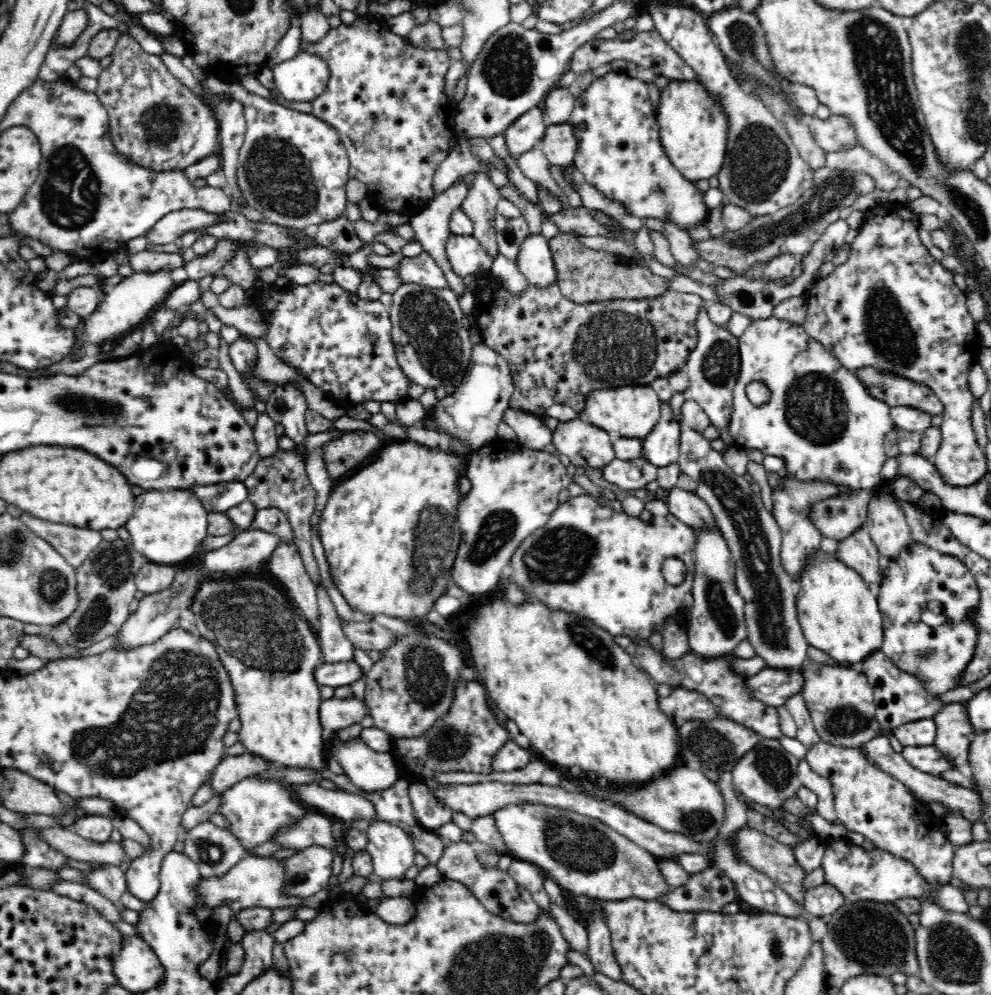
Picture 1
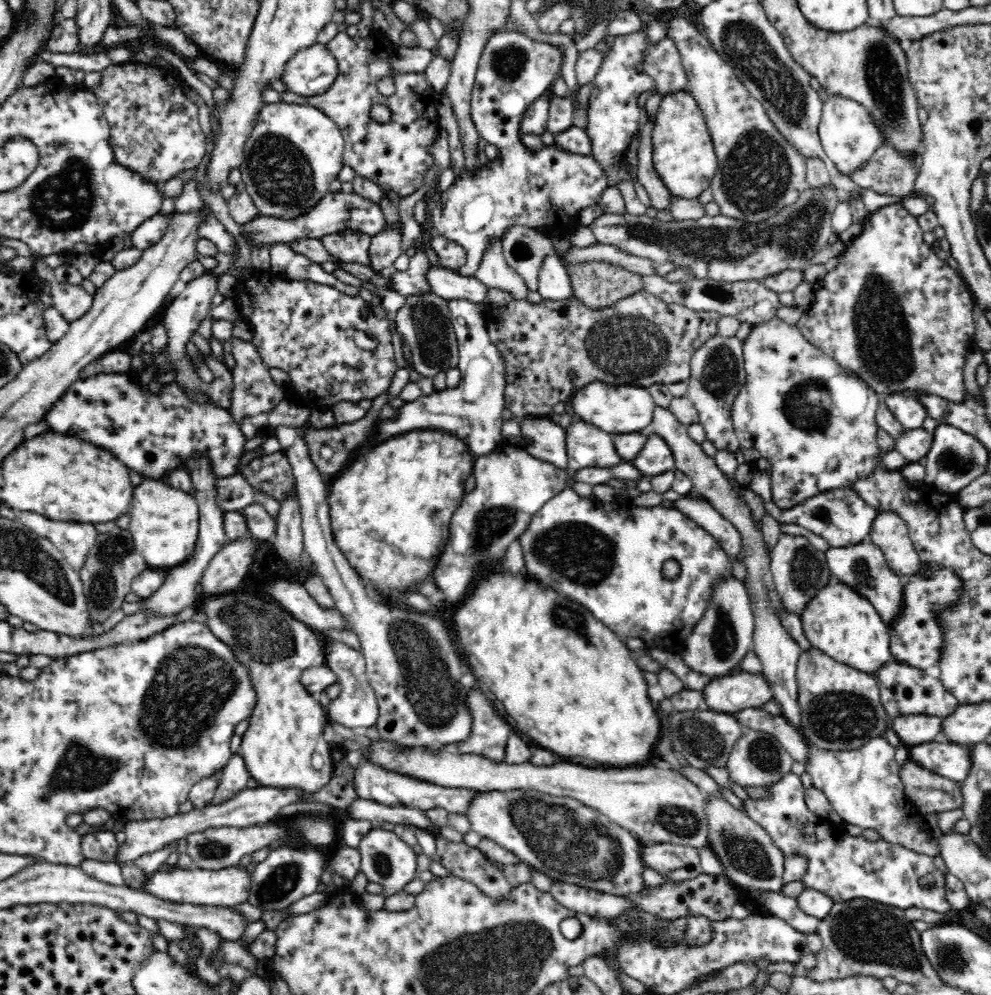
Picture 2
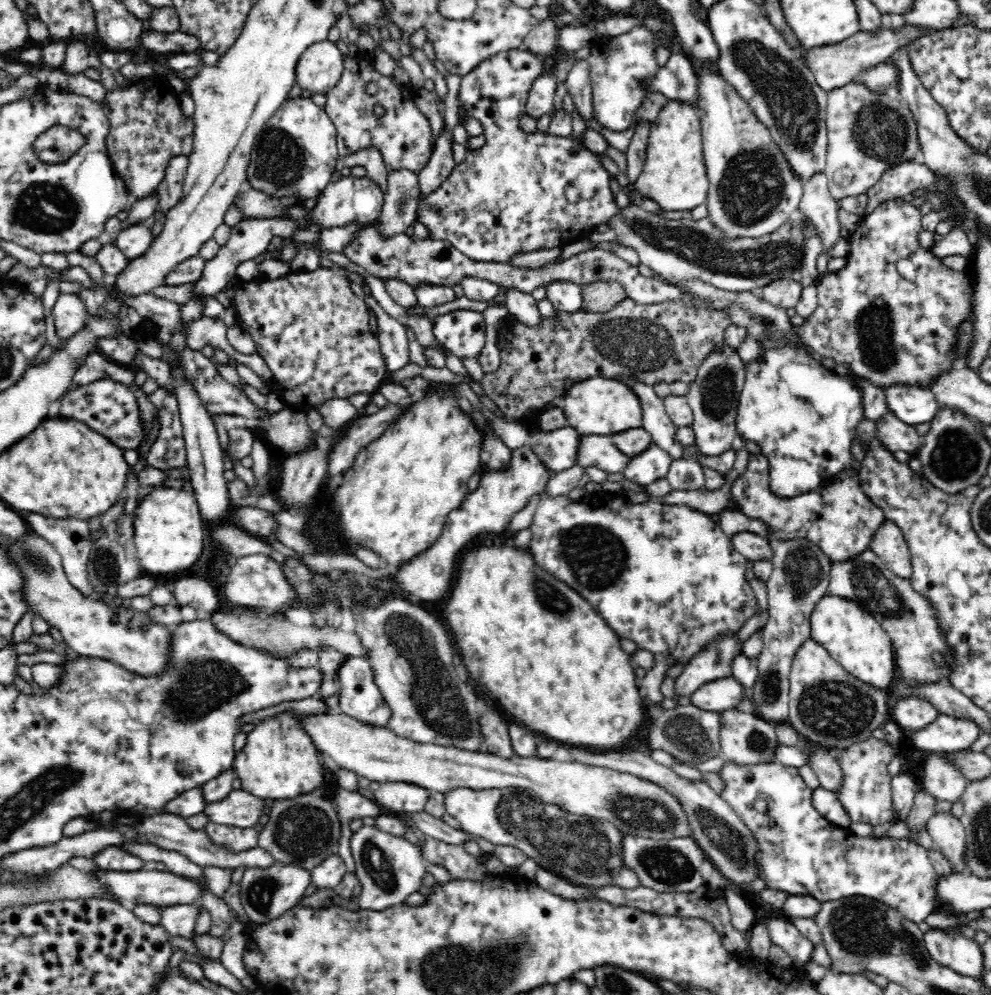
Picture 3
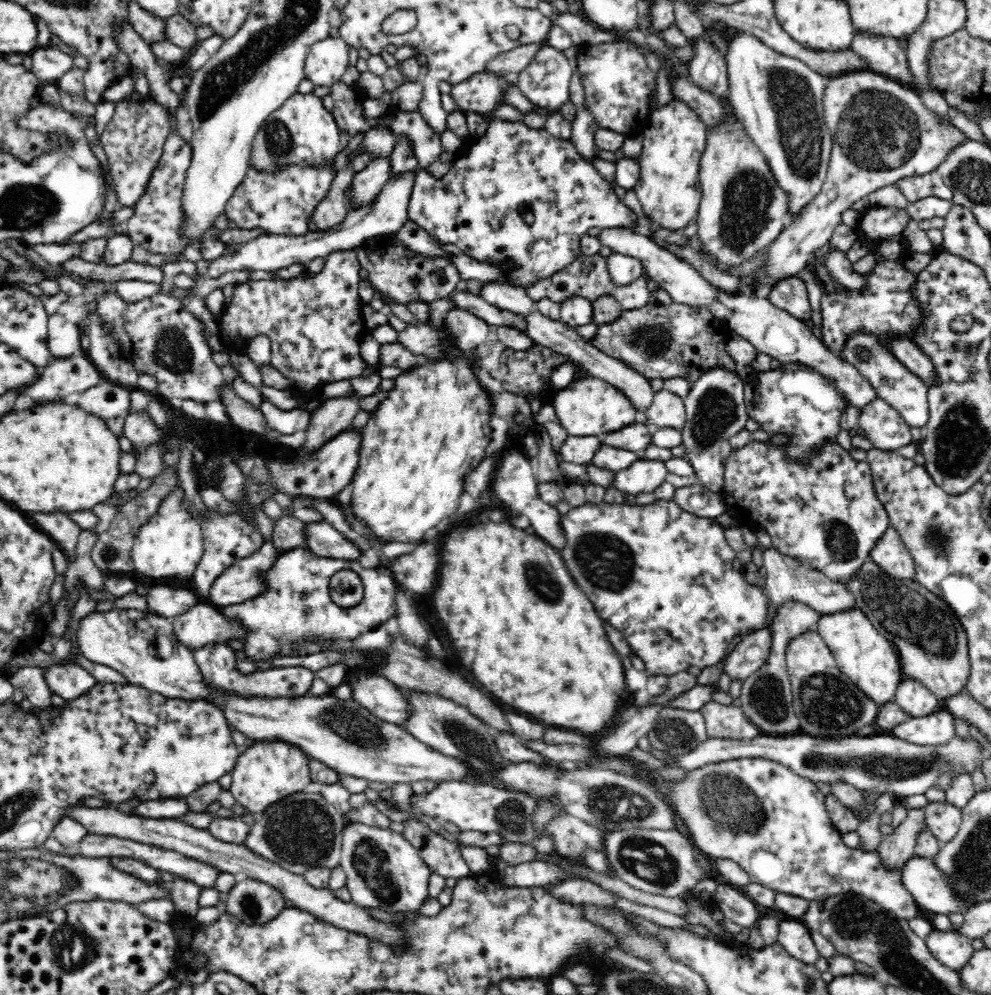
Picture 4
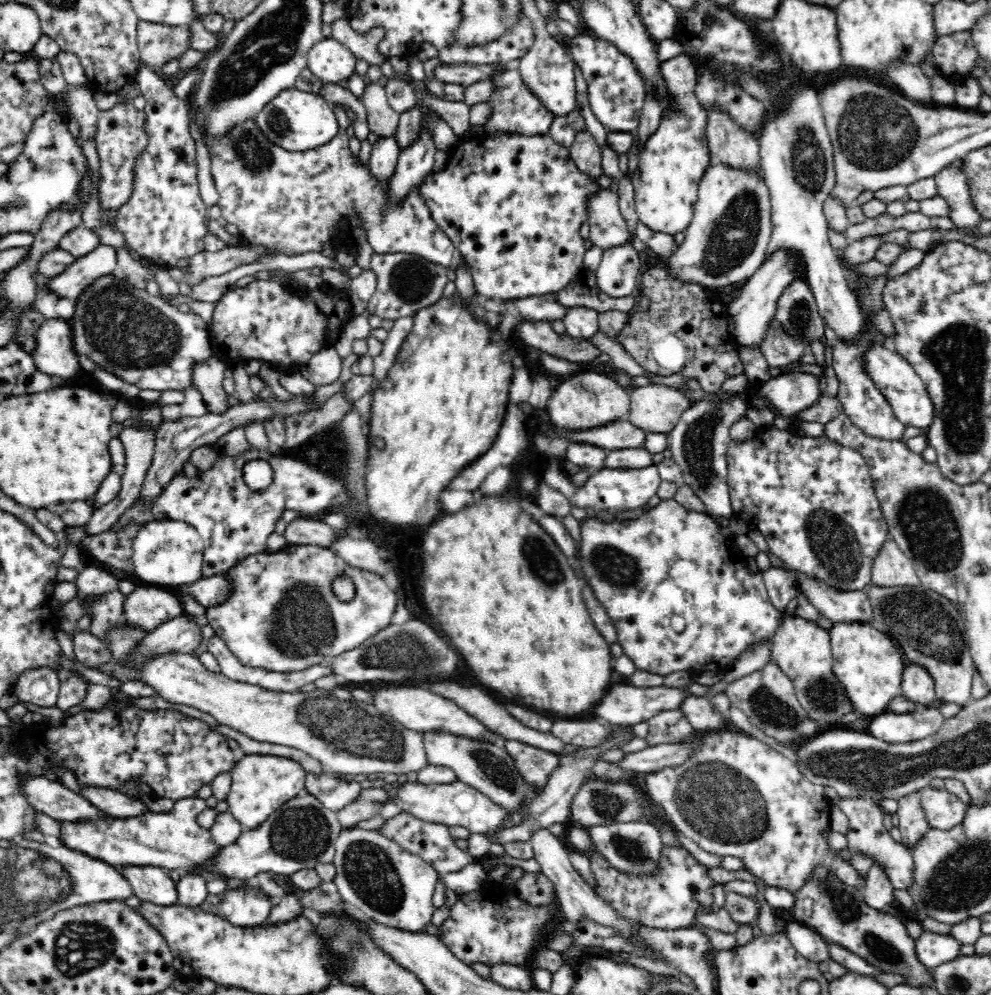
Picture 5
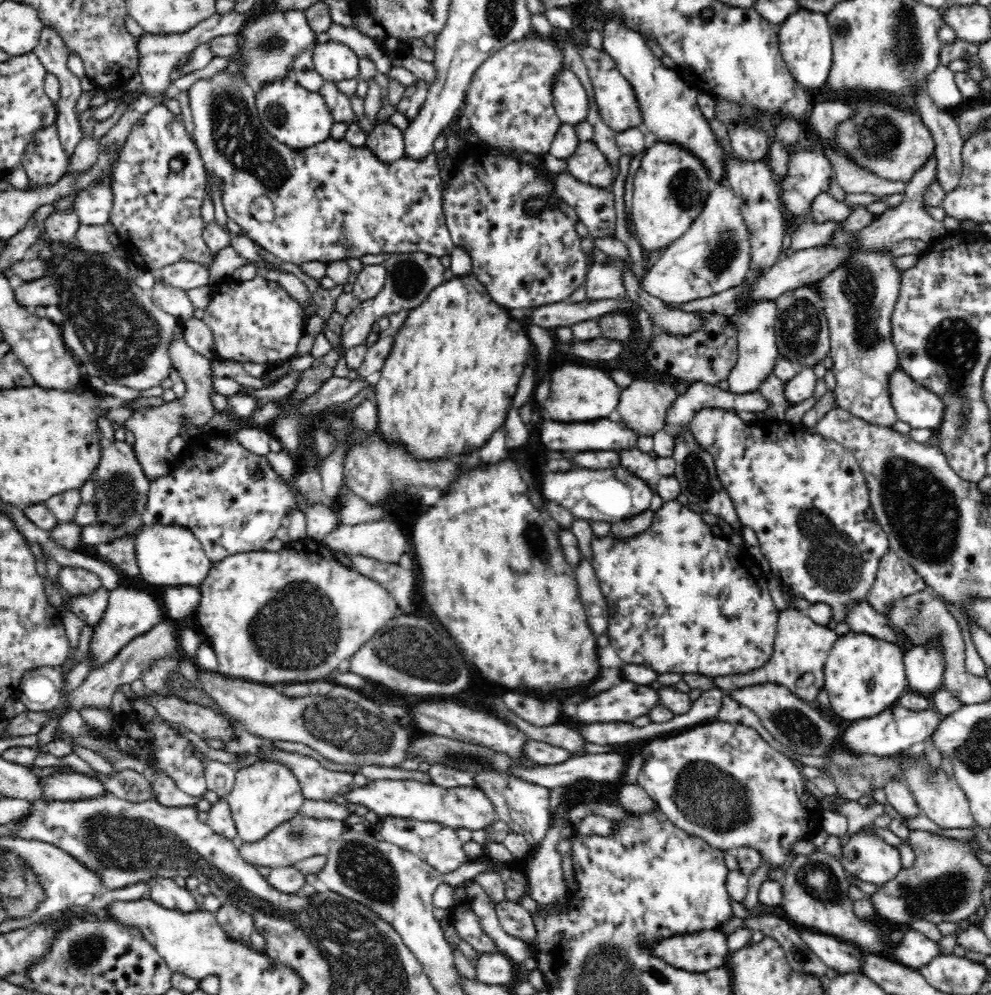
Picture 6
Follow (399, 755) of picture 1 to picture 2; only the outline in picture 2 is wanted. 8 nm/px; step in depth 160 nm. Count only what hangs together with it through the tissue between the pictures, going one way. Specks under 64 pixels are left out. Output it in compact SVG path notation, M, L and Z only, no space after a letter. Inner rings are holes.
M468 690L466 707L472 717L470 736L466 740L452 744L422 746L421 750L437 753L440 748L444 748L444 751L452 753L474 754L494 763L502 762L508 738L514 732L512 726L508 726L508 722L502 722L494 714L492 704L480 690Z

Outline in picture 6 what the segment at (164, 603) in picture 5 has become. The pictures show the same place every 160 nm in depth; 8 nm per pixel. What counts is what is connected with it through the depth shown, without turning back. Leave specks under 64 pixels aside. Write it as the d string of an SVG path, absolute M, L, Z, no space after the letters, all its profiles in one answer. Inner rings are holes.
M130 580L127 582L122 588L110 591L110 604L106 608L106 614L100 620L98 628L94 630L90 651L96 657L98 667L113 660L128 642L149 632L155 625L166 619L166 611L164 611L164 604L162 604L158 591L142 592L142 590L135 590L130 587Z

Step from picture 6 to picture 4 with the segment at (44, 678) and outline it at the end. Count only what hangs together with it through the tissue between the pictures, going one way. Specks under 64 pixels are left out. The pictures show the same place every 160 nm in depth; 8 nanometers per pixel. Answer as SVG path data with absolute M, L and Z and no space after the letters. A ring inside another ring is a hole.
M26 666L26 668L16 669L8 675L8 679L14 687L24 692L33 706L40 709L51 706L52 691L44 681L43 668Z

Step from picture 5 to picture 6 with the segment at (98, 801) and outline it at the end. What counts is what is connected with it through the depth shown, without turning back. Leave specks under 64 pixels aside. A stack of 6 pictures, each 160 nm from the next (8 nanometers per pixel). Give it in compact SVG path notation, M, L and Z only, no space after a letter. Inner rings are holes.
M45 771L40 773L43 791L56 801L79 801L103 797L108 791L97 779L81 773L58 773Z

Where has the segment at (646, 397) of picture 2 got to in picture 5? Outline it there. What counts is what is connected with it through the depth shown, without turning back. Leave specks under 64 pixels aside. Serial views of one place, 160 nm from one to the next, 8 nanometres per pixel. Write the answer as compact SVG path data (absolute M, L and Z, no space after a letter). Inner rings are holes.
M589 368L559 381L556 392L548 400L548 414L563 432L582 432L590 428L616 422L630 412L630 396L612 377L602 371Z

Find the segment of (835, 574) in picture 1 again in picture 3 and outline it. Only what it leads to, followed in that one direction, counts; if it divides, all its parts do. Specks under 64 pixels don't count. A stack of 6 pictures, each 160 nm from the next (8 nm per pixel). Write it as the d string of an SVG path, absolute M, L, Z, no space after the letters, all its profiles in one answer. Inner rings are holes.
M826 594L812 611L810 623L811 639L822 645L850 675L888 691L898 676L894 647L886 631L870 612L864 611L852 600Z

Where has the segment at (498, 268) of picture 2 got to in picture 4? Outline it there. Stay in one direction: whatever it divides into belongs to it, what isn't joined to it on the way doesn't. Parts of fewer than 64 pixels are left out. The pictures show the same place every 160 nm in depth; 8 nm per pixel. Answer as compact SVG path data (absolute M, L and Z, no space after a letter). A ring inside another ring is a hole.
M537 307L534 310L530 310L528 314L518 314L524 319L524 332L527 339L541 344L544 347L551 348L554 352L559 352L575 362L579 362L588 374L592 377L600 378L613 384L618 388L628 399L632 401L632 404L636 406L639 416L645 416L645 412L650 408L652 401L656 398L656 393L652 389L651 380L644 375L636 372L630 368L624 361L612 358L606 353L600 351L596 347L592 347L585 338L578 336L578 333L569 327L567 324L560 322L559 320L550 319L547 315L540 313Z

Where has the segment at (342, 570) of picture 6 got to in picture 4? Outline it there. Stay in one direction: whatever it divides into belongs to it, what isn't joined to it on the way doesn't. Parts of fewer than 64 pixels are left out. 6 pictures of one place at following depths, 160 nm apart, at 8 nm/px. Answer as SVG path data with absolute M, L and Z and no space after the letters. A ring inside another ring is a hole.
M436 540L420 542L412 552L394 559L390 565L380 565L372 569L364 568L355 561L320 557L306 546L293 548L281 552L272 568L268 569L265 574L268 586L266 593L262 593L262 596L258 596L254 600L242 602L242 604L222 607L221 610L226 617L238 619L244 627L248 627L248 636L243 640L244 652L252 660L266 661L276 655L307 656L320 650L313 646L312 639L317 639L319 642L328 639L354 640L386 623L395 614L395 599L399 590L408 594L416 594L416 592L428 594L428 590L434 588L434 582L436 582L434 574L438 572L438 564L440 564L440 544L436 544ZM341 570L350 570L358 574L364 588L362 601L357 606L348 609L331 601L330 579Z

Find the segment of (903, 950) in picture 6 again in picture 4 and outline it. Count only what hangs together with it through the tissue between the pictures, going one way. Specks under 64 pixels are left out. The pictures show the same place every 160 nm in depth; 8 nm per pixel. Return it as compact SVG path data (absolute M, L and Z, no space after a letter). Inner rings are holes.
M936 928L925 938L929 951L942 963L950 968L959 971L972 958L974 948L972 940L960 932L947 931L943 932Z

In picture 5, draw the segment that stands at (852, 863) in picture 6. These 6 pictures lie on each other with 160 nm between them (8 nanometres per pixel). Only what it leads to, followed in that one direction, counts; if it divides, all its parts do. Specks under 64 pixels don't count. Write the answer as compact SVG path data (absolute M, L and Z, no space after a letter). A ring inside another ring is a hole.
M839 796L837 799L839 807L849 818L848 850L868 854L873 862L879 862L888 871L888 878L898 890L911 889L915 885L916 864L914 864L913 849L904 844L894 841L886 828L882 825L882 817L885 814L880 801L866 796Z

